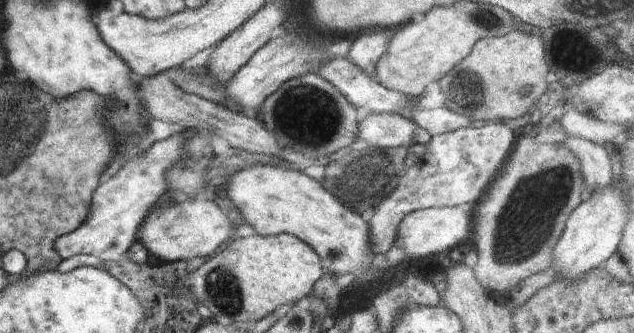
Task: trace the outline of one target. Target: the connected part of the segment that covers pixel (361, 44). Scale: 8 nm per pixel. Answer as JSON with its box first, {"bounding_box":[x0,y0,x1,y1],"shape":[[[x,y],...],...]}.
{"bounding_box":[347,29,394,82],"shape":[[[383,29],[381,32],[367,31],[367,34],[354,36],[353,45],[347,58],[355,66],[358,66],[365,74],[368,74],[375,82],[376,62],[387,52],[390,40],[394,38],[394,30]]]}

